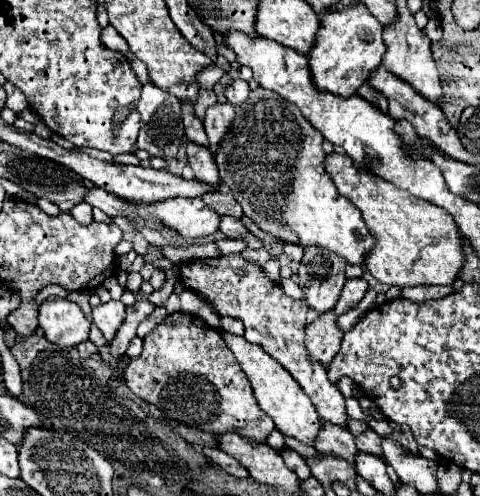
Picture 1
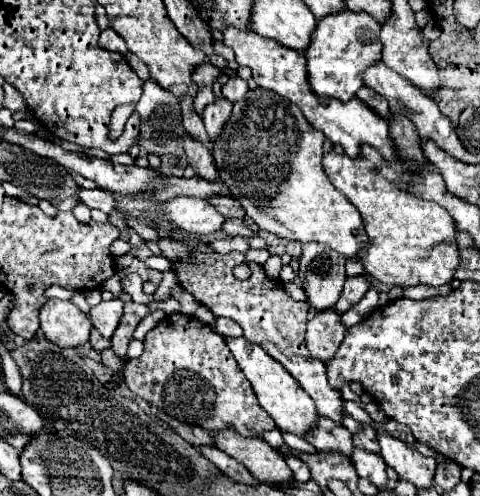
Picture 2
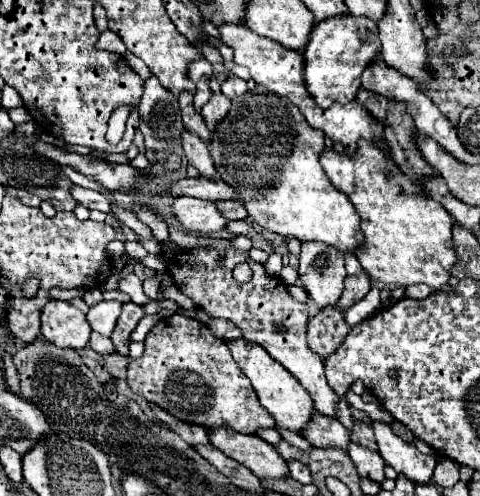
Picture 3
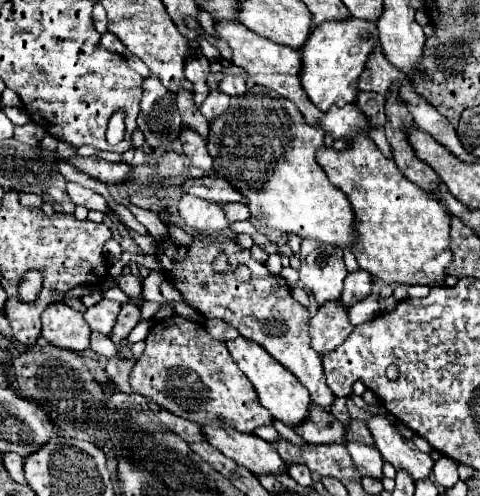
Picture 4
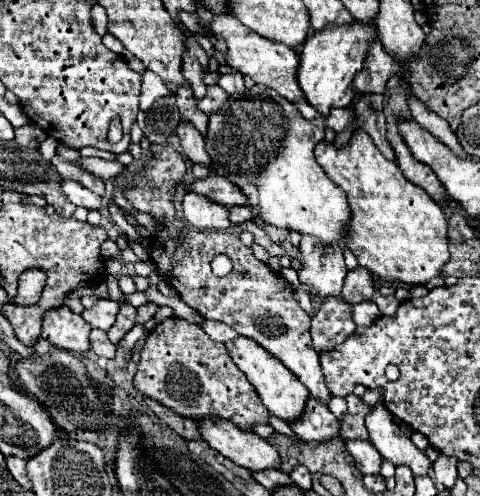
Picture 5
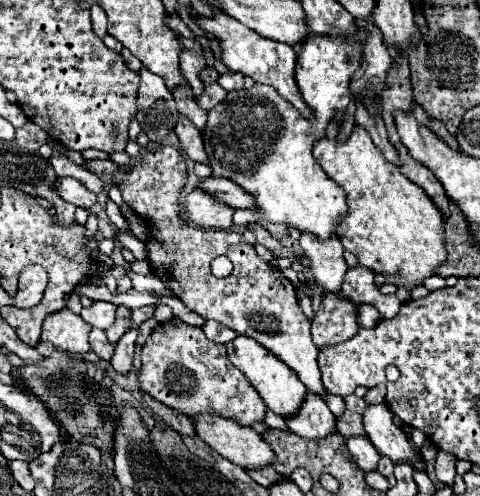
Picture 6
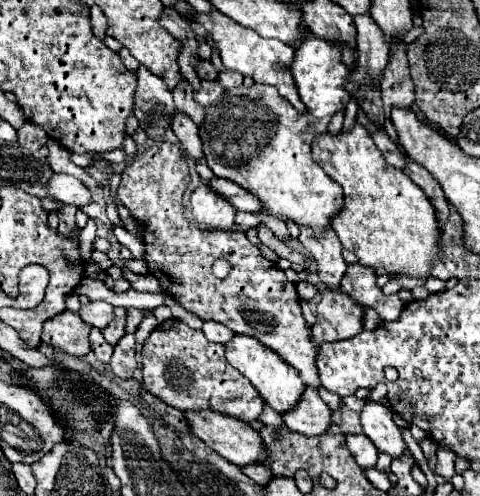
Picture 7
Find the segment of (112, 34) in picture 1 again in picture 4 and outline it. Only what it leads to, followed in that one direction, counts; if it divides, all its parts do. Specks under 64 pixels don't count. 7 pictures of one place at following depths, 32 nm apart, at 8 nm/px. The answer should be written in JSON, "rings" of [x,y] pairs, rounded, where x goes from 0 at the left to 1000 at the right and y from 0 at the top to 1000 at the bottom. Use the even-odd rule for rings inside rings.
{"rings":[[[217,65],[213,77],[208,77],[208,97],[217,101],[229,101],[229,105],[246,105],[246,109],[258,109],[263,105],[263,93],[250,85],[246,73],[238,73],[233,65]]]}

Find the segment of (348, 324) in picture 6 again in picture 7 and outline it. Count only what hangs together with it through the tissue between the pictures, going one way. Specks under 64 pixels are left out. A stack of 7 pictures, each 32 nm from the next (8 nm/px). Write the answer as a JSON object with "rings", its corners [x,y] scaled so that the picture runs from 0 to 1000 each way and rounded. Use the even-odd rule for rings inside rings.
{"rings":[[[675,585],[671,609],[663,613],[663,645],[650,657],[650,685],[658,698],[675,690],[708,690],[742,677],[754,665],[754,617],[738,609],[729,597],[704,589],[704,585]]]}

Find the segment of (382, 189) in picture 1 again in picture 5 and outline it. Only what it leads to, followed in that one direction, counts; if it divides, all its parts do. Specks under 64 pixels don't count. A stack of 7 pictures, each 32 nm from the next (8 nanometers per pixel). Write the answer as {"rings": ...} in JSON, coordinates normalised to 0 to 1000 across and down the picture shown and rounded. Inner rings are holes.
{"rings":[[[733,274],[717,298],[700,298],[696,290],[663,290],[658,327],[675,339],[679,355],[708,375],[733,423],[733,452],[725,452],[725,484],[721,496],[746,520],[746,532],[775,548],[783,560],[800,569],[838,569],[846,577],[888,573],[892,565],[921,556],[925,532],[938,524],[933,508],[933,440],[925,419],[908,411],[875,375],[858,371],[838,355],[825,327],[813,327],[796,315],[796,306],[775,290],[771,274]]]}

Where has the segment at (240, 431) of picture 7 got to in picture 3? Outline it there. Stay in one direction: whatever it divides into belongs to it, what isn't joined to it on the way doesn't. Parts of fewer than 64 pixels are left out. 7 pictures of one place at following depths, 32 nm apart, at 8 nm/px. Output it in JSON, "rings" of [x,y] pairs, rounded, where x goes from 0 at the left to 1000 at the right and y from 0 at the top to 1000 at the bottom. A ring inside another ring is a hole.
{"rings":[[[483,863],[438,867],[438,891],[471,919],[508,935],[533,964],[600,964],[600,940],[575,903],[542,879],[508,879]]]}

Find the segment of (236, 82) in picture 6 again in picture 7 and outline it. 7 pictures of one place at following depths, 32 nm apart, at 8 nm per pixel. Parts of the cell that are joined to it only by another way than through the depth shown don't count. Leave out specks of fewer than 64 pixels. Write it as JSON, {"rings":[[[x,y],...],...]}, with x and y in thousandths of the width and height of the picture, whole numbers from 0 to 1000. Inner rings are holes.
{"rings":[[[467,141],[458,145],[454,153],[454,165],[475,181],[475,177],[492,177],[492,173],[504,173],[504,149],[500,145],[488,145],[488,141]]]}

